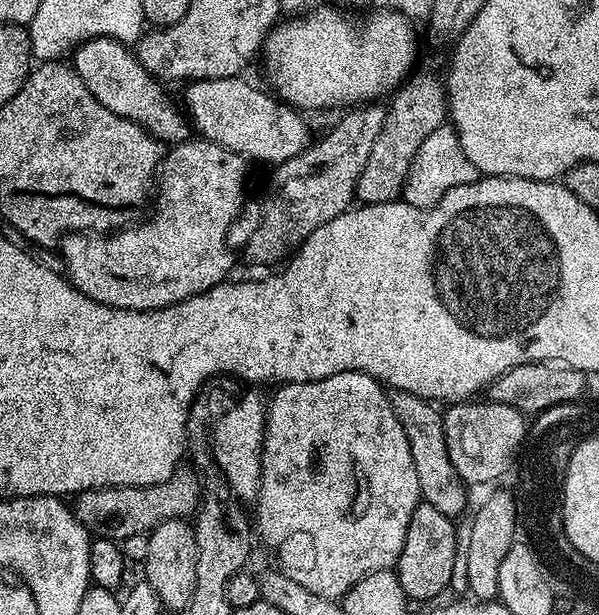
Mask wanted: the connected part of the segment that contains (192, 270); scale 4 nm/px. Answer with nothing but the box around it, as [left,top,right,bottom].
[58,139,249,309]

